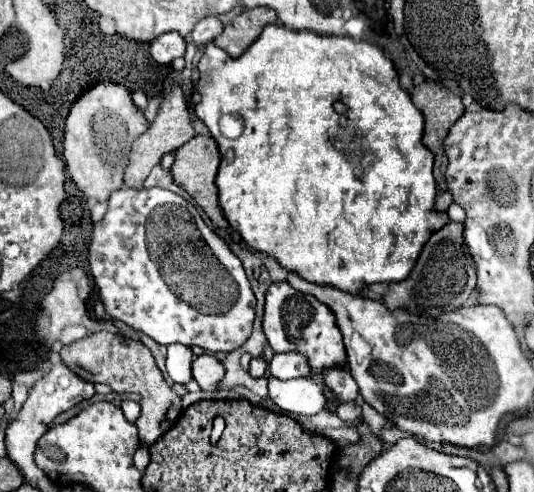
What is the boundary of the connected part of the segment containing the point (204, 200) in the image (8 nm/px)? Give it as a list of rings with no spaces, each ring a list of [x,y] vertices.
[[[194,137],[190,139],[188,143],[184,143],[176,153],[176,159],[174,159],[174,165],[172,165],[172,177],[174,177],[174,183],[180,185],[192,199],[194,203],[204,209],[204,213],[210,217],[210,221],[214,223],[214,227],[228,227],[228,221],[220,209],[220,203],[218,203],[218,189],[216,189],[216,173],[218,173],[218,165],[220,165],[220,151],[218,151],[218,145],[212,137]]]

